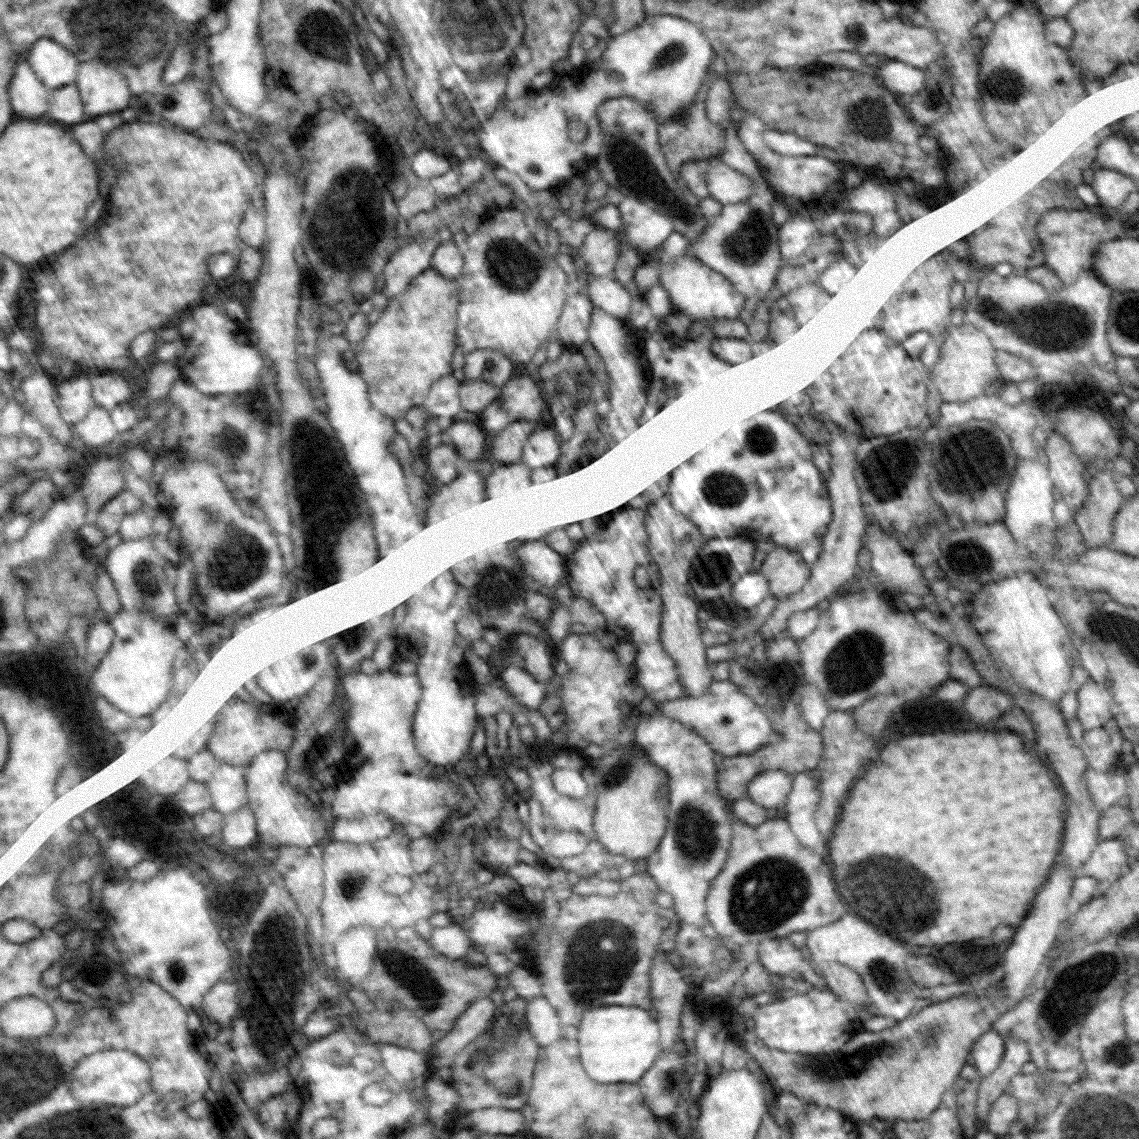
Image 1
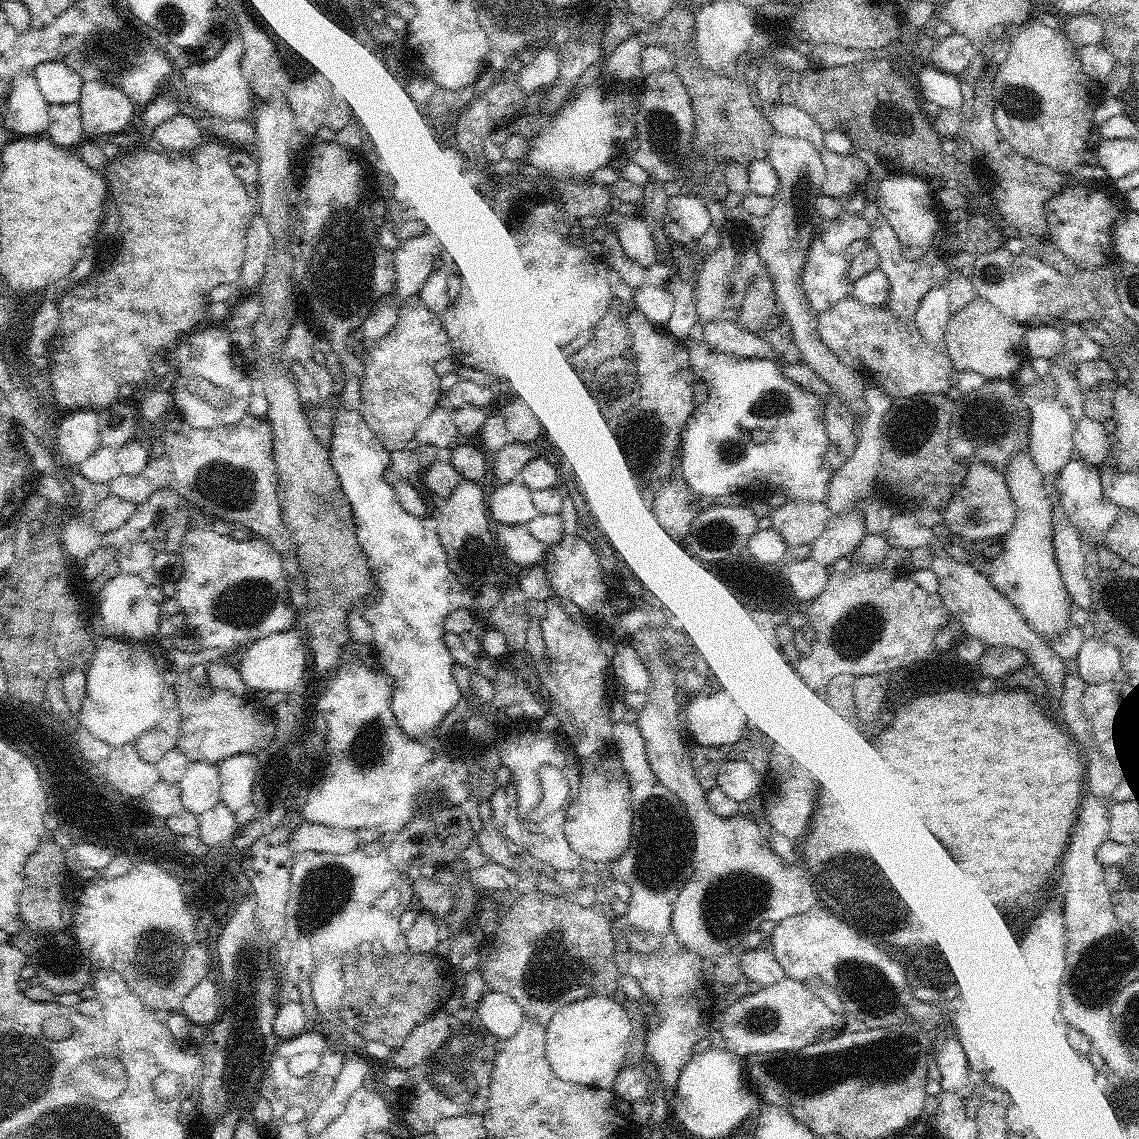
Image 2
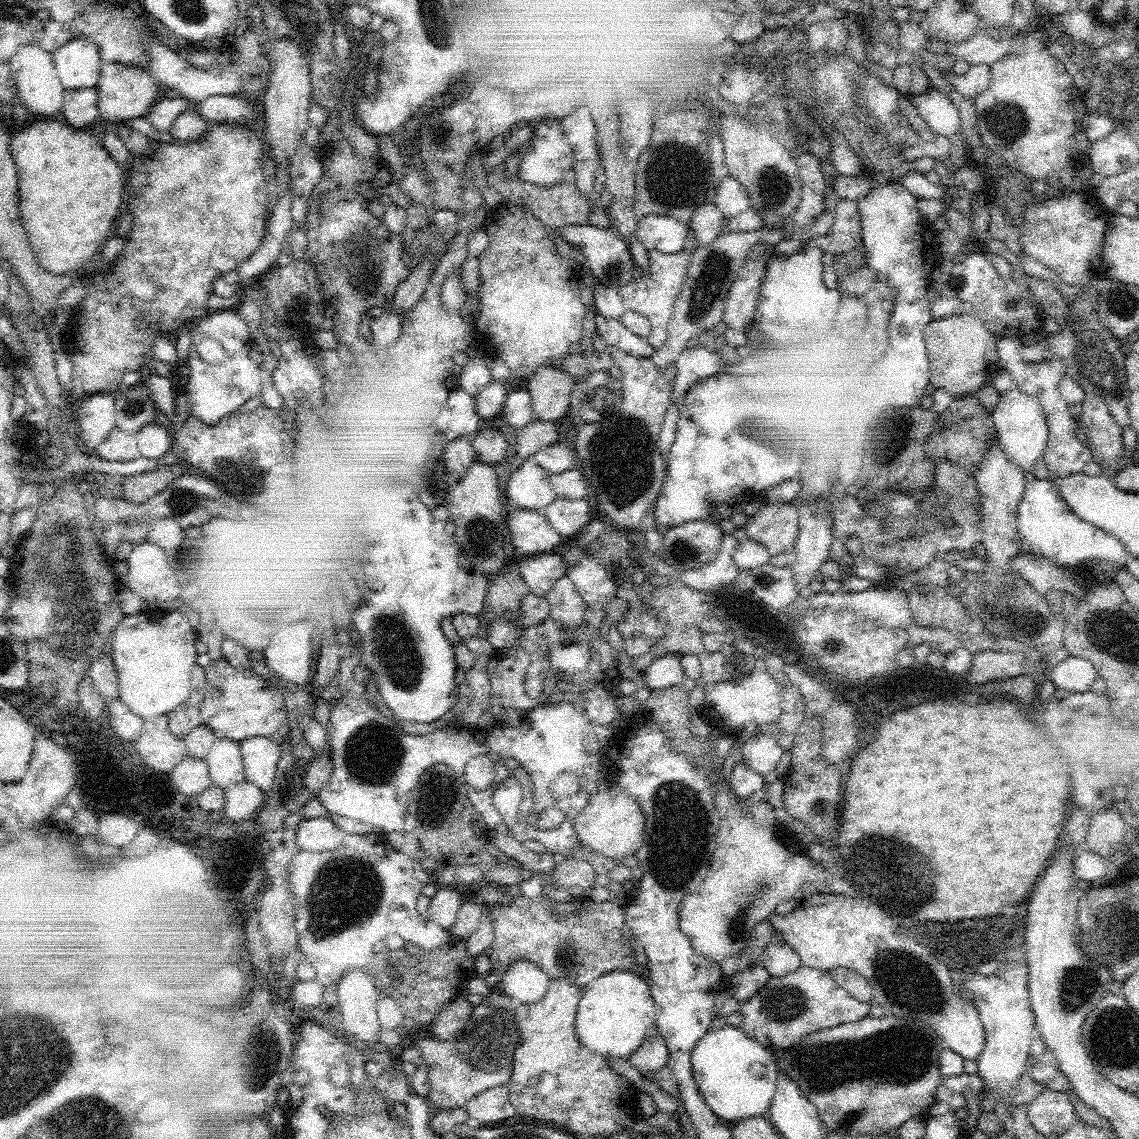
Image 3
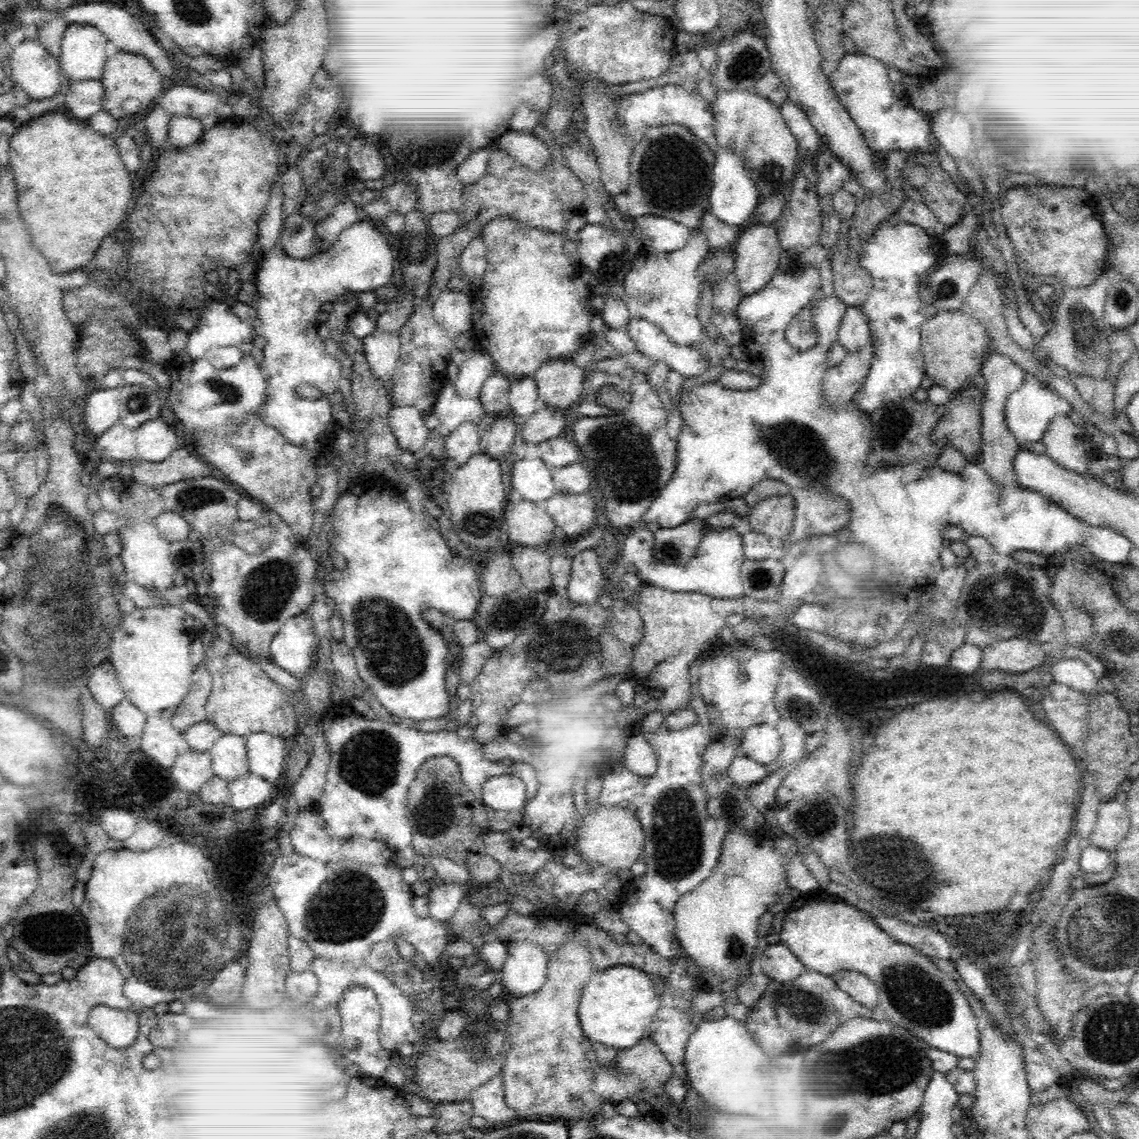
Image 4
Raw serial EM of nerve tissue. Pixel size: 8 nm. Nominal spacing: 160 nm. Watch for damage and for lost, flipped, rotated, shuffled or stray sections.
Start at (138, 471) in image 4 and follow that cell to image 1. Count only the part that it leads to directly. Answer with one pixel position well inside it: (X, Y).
(105, 479)

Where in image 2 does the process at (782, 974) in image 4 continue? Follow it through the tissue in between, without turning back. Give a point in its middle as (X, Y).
(758, 965)

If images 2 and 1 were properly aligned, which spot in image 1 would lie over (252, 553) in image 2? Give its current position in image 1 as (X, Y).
(253, 519)

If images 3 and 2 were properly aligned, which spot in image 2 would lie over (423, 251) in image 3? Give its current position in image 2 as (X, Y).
(404, 265)

